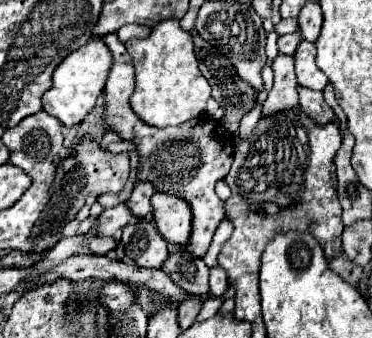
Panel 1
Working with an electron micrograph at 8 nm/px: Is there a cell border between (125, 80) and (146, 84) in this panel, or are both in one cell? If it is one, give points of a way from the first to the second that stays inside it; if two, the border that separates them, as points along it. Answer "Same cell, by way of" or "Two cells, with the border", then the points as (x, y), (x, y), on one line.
Two cells, with the border (125, 44), (129, 55), (132, 57), (136, 79), (135, 90), (130, 98), (130, 104), (133, 111), (139, 116), (139, 119), (149, 124)

